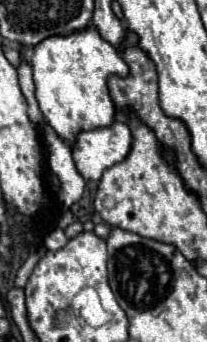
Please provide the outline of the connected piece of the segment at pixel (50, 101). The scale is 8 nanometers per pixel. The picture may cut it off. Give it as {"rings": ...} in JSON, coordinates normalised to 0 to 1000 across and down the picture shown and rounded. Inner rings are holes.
{"rings":[[[444,70],[329,105],[213,111],[155,140],[145,187],[193,322],[309,415],[338,421],[396,380],[531,368],[551,357],[551,304],[512,263],[512,228],[531,216],[609,216],[618,193]]]}

